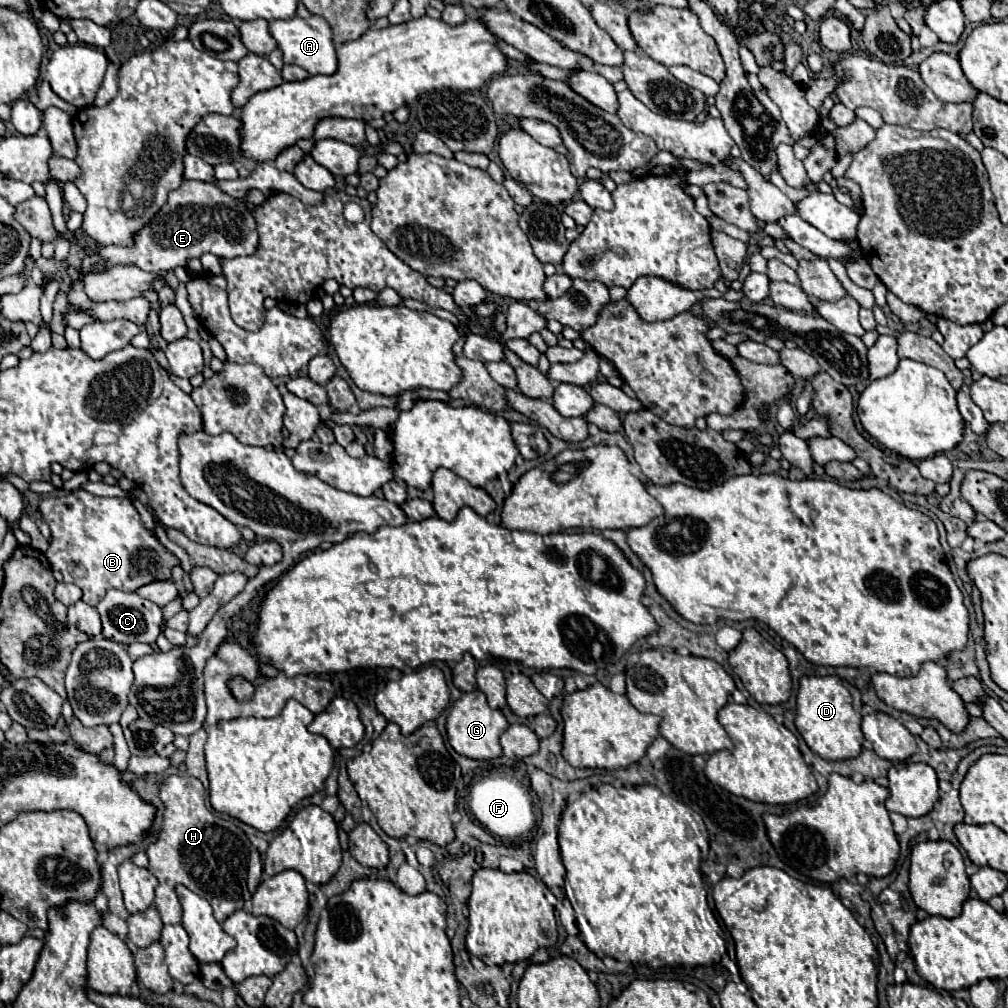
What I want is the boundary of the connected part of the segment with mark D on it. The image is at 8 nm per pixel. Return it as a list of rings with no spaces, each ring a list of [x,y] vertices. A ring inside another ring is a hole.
[[[802,677],[796,701],[796,729],[814,753],[826,761],[842,761],[860,755],[864,741],[860,731],[862,705],[852,705],[852,695],[842,685],[840,677]]]

